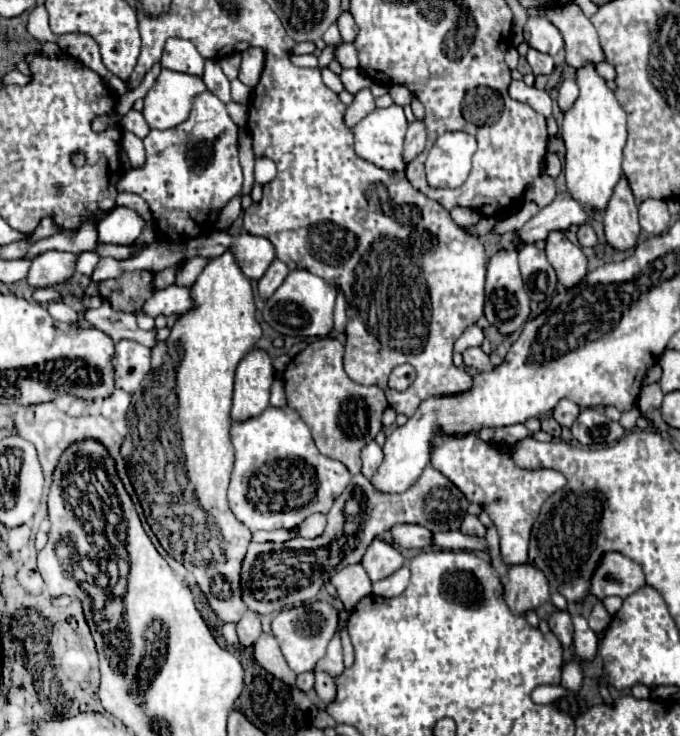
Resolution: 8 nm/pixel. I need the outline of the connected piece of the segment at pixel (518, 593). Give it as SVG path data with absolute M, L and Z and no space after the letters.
M516 564L508 570L504 598L512 612L524 614L526 610L538 608L550 598L550 586L544 574L536 570L536 566Z

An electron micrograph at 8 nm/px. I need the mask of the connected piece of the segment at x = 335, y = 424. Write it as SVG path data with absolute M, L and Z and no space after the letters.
M320 338L308 344L284 370L284 386L288 394L288 406L292 406L312 432L316 448L342 462L350 474L358 474L362 468L360 448L374 440L382 428L382 412L388 402L384 390L378 386L362 386L348 378L342 368L344 346L334 338Z

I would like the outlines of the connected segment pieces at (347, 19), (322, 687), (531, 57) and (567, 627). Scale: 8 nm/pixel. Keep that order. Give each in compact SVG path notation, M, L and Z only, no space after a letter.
M342 12L336 24L338 24L338 28L340 28L342 40L344 40L344 42L354 42L354 38L356 38L356 34L358 34L358 26L356 26L354 18L350 16L350 12Z
M316 672L316 684L314 684L318 696L322 702L332 704L336 700L336 686L334 686L334 678L328 672Z
M530 48L526 58L528 58L528 64L532 66L534 76L540 76L540 74L552 74L552 70L554 70L554 60L552 60L552 56L542 54L542 52Z
M556 610L550 614L548 618L548 628L554 632L554 636L560 640L560 644L564 648L568 648L572 644L572 634L574 634L574 628L572 628L572 620L570 620L570 614L566 610Z

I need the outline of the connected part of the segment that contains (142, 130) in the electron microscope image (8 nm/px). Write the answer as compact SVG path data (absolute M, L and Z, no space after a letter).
M134 109L130 110L122 118L121 126L123 130L128 130L132 134L136 134L138 138L144 138L150 132L150 128L148 128L148 124L142 116L142 113Z

